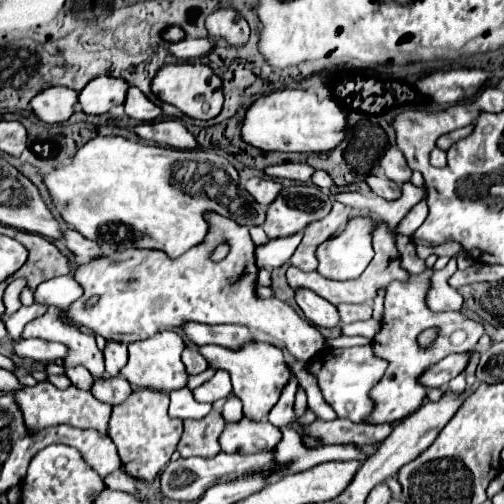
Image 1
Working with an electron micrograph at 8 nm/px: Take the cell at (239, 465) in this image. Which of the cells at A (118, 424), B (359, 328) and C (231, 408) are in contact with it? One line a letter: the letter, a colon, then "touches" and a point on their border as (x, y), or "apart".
A: touches (163, 469)
B: apart
C: apart

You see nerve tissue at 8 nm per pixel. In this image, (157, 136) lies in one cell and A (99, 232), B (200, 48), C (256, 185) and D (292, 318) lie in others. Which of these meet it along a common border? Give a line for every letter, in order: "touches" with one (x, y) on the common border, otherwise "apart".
A: touches (167, 146)
B: apart
C: apart
D: apart

